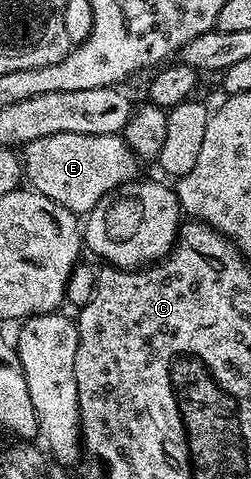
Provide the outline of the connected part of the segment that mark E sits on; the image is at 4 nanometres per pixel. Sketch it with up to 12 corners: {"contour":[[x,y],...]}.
{"contour":[[61,132],[26,143],[30,189],[90,214],[136,181],[118,134]]}

